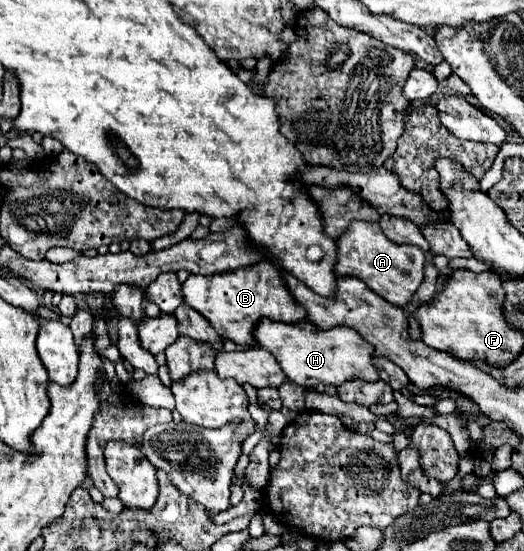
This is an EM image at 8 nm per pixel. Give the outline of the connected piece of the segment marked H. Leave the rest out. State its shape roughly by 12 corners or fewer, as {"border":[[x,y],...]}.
{"border":[[264,318],[254,336],[290,382],[380,380],[352,328]]}

